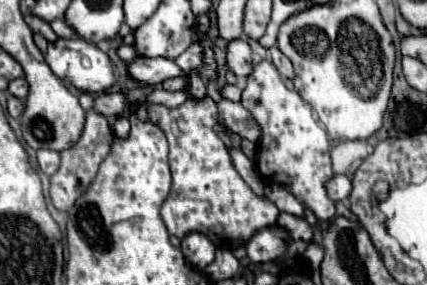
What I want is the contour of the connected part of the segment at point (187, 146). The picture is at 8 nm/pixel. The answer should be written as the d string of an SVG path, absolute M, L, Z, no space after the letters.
M211 97L203 101L187 99L175 109L149 105L149 119L159 125L169 139L169 165L173 175L171 193L161 207L161 217L169 235L183 239L187 233L197 231L207 235L219 249L237 249L259 229L273 227L279 209L269 199L255 195L235 171L229 149L213 131L217 115L217 105Z

